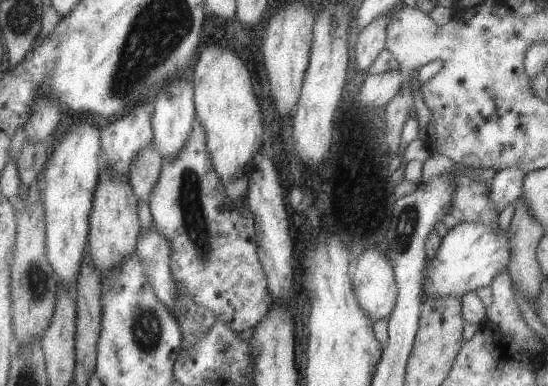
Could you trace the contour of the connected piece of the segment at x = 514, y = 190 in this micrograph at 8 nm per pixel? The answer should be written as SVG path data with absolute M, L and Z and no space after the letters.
M513 165L497 171L494 177L487 181L490 188L489 198L498 214L506 205L514 205L517 202L522 195L522 184L525 177L526 173L517 165Z

